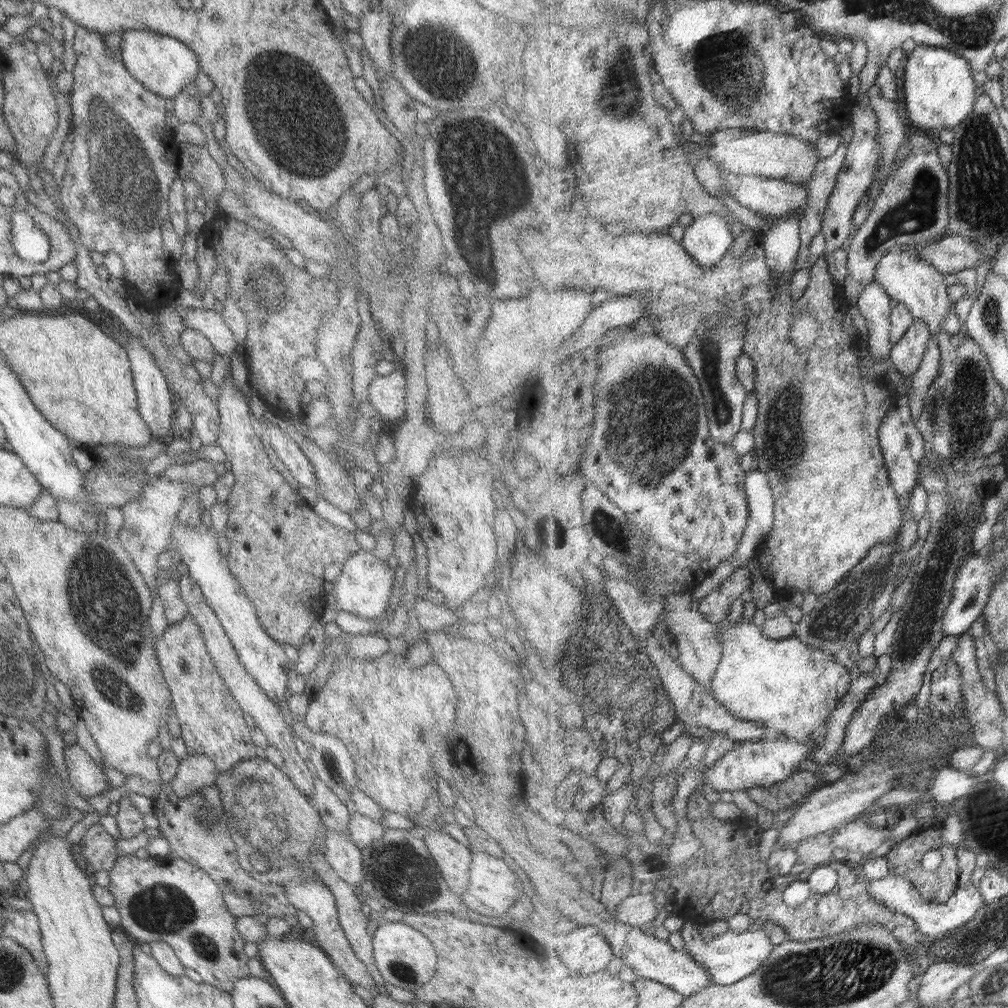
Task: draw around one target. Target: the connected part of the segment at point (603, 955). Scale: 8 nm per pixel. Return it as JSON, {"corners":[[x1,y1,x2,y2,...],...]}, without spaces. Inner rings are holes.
{"corners":[[579,925,563,940,567,944,559,948,559,956,575,974,601,972,614,958,612,944,597,926]]}

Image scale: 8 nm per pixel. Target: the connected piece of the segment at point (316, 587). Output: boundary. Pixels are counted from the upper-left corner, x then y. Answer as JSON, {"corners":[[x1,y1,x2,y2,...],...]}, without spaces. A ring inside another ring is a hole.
{"corners":[[229,375,224,378,218,391,217,404,218,433,215,444,220,446,225,458,231,464,230,473,234,483,226,498,228,517,224,535,228,540,227,568,231,576,243,588,247,599,255,607,259,625,269,638,279,645,289,644,298,650,303,646,303,638,313,621,317,621,326,605,326,582,322,570,328,564,343,564,352,554,361,548,355,541,353,532,340,529,313,513,304,500,292,490,281,472,271,465,263,446,264,440,253,433,250,408,247,396,232,383]]}

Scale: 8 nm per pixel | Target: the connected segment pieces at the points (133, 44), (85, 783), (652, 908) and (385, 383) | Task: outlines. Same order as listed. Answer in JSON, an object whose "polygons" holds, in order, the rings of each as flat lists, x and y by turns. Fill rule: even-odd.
{"polygons":[[[123,29,117,53,123,61,127,72,143,88,150,90,161,98,172,99,182,88,192,82,200,71,196,54,176,38,157,34,149,30]],[[77,744,63,746,63,758,71,788,74,788,80,797,102,795,106,791,108,784,102,769,97,767,95,762]],[[653,894,631,895,617,906,614,916,625,924,643,928,643,924,653,922,661,912,662,907,655,900]],[[401,370,376,374,368,384,367,400,376,413,392,424,401,420,405,412,404,376]]]}

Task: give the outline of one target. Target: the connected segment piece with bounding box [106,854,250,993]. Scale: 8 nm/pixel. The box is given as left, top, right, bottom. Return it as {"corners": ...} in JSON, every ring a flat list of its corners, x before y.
{"corners":[[133,854,123,855,117,857,113,866,108,870,109,875,109,885,106,887,106,890,113,896,114,903,112,904,115,907,115,910,119,913,120,923,119,926,123,928,123,933,126,933,129,938,135,942,164,942,168,944,174,955,177,957,177,960,189,970,197,972,201,977,203,983,214,986,223,992,229,993,232,989,232,984,237,978,245,978,250,975,248,969,248,957,243,953,243,944,244,940,239,936,237,929,235,928,236,917,234,917,227,909,224,899,222,898,218,886,208,877,208,874,205,874,200,868,193,866,191,863,188,863,186,860,176,858,154,858,147,857,145,859,139,859]]}

